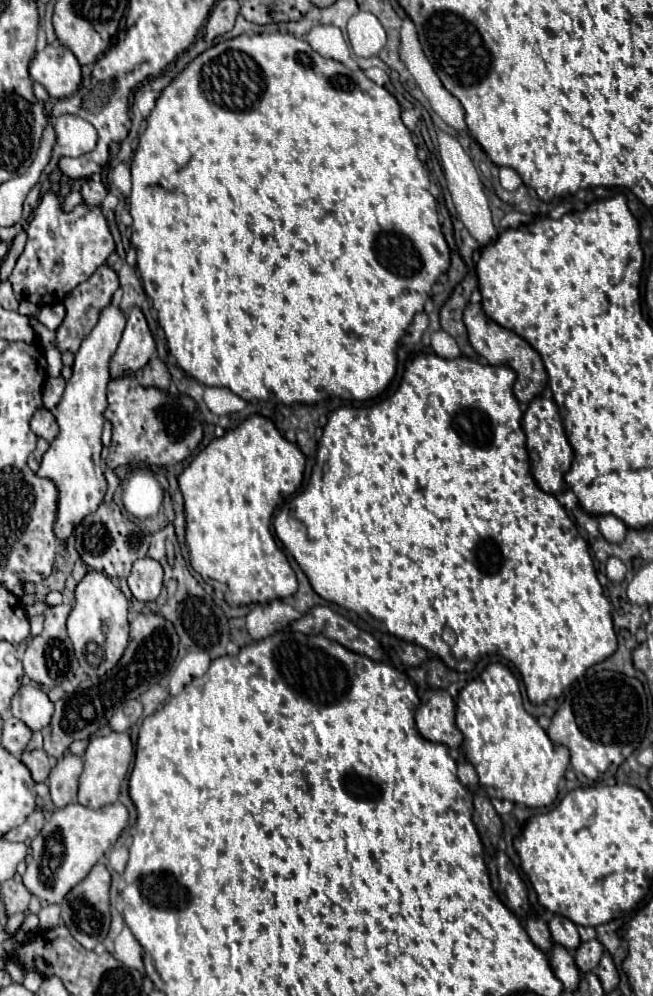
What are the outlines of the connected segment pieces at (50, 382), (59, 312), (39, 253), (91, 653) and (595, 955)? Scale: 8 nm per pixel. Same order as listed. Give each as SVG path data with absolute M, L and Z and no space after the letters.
M61 376L59 378L47 378L45 386L43 386L43 406L53 410L57 406L57 402L61 400L63 388L65 388L65 380Z
M63 304L45 306L45 308L41 308L41 312L39 312L39 316L37 316L37 320L39 320L43 326L47 326L49 330L55 330L55 328L59 326L59 320L63 320L63 318L65 318L65 308L63 308Z
M47 192L29 220L27 244L9 282L13 284L14 291L22 292L33 304L45 306L63 302L71 290L91 278L97 266L105 264L113 250L115 242L101 208L87 208L85 204L79 204L71 212L63 212L59 198L53 192Z
M89 570L75 588L75 606L67 618L67 632L75 648L75 656L87 674L105 674L111 670L127 648L129 600L125 594L101 572Z
M591 940L591 942L583 942L577 950L575 950L575 964L577 968L587 974L593 968L599 966L599 960L603 956L603 946L599 940Z

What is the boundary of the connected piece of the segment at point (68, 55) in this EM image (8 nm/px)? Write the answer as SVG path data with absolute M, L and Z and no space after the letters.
M49 44L45 50L37 52L29 66L29 74L35 82L45 86L51 98L71 96L81 84L81 66L73 52L61 44Z

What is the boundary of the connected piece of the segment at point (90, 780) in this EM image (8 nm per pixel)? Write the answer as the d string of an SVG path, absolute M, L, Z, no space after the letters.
M111 732L107 736L95 736L91 738L85 754L83 754L83 774L79 778L79 798L77 802L87 808L103 808L107 804L113 804L119 796L121 780L125 778L129 770L129 762L133 758L133 746L127 732Z

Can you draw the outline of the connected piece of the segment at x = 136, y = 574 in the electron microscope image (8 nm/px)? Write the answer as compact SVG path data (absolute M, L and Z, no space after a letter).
M143 558L133 564L133 570L127 578L133 596L139 602L155 602L163 586L163 568L157 560Z

